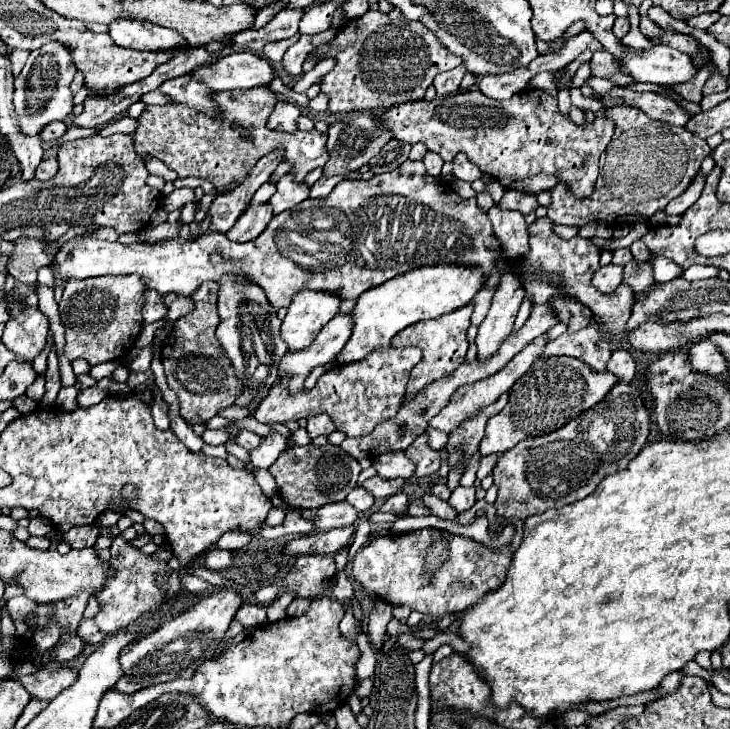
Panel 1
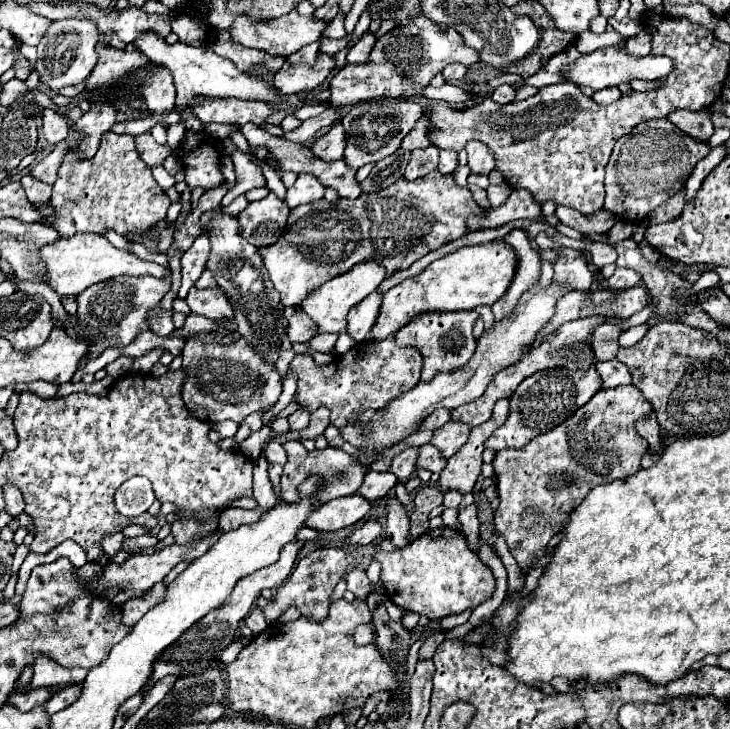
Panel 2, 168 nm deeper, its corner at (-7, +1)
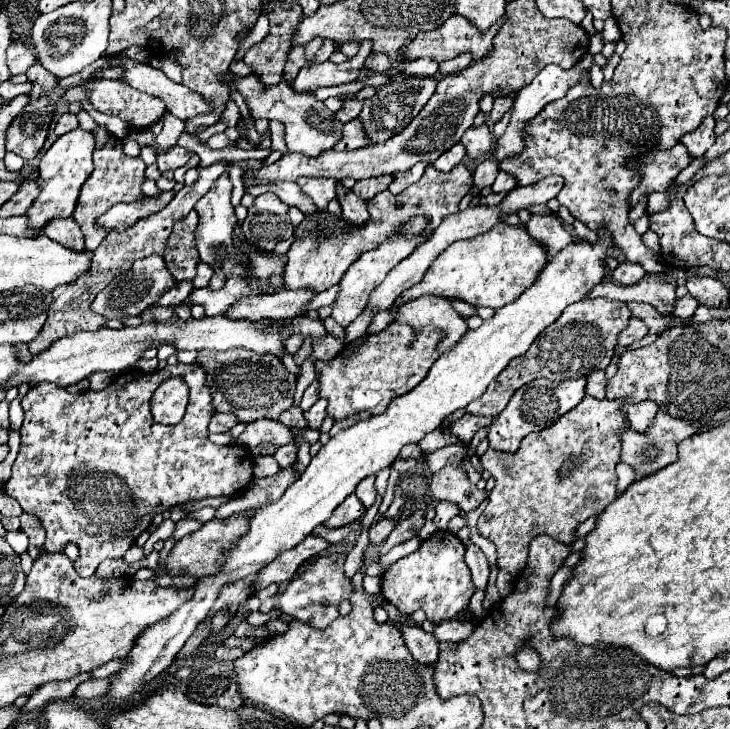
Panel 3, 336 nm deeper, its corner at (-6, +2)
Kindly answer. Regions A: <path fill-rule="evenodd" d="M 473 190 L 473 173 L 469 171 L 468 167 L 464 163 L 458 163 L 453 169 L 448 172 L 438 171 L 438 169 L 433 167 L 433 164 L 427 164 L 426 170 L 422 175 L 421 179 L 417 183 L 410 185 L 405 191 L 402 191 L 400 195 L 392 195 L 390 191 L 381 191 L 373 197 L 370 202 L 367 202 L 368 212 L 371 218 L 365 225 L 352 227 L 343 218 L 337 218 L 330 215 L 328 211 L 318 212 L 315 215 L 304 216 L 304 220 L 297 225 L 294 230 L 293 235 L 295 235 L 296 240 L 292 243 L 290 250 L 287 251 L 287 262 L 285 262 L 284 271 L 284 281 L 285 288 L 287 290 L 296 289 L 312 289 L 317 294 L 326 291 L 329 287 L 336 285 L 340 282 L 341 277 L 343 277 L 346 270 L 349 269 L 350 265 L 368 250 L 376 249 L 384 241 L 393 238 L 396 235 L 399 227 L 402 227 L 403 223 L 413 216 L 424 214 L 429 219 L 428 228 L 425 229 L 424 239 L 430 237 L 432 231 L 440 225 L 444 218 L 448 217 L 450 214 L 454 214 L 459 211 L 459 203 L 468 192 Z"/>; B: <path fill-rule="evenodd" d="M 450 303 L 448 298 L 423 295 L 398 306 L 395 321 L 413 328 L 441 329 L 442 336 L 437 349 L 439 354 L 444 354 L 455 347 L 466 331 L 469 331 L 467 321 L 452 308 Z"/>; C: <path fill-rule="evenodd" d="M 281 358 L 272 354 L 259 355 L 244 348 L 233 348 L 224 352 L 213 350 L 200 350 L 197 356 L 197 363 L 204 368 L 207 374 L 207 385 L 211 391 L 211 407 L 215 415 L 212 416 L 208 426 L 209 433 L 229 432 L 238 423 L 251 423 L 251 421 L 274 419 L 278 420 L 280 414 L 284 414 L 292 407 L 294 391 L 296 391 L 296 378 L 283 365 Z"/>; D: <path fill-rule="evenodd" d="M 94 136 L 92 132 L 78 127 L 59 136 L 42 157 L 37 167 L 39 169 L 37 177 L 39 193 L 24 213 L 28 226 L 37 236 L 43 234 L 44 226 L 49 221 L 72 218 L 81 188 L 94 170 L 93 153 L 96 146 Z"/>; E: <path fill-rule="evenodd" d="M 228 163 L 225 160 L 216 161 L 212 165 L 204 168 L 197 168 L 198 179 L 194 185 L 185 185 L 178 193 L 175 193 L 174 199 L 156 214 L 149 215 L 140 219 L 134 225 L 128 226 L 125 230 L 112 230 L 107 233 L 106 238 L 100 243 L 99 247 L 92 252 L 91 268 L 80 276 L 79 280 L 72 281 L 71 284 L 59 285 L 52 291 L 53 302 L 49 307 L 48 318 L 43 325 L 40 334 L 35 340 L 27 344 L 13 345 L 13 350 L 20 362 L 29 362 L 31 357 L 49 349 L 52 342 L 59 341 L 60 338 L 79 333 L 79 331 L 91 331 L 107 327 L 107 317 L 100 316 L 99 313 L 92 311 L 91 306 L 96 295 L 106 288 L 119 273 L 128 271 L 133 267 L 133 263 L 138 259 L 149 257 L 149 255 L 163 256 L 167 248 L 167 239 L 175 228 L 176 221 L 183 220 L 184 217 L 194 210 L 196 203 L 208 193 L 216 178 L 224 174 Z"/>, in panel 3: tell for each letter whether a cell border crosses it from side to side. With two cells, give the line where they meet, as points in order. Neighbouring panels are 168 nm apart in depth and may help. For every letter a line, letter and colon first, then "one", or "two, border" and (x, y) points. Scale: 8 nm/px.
A: one
B: one
C: two, border (215, 412), (232, 412), (240, 421)
D: one
E: one

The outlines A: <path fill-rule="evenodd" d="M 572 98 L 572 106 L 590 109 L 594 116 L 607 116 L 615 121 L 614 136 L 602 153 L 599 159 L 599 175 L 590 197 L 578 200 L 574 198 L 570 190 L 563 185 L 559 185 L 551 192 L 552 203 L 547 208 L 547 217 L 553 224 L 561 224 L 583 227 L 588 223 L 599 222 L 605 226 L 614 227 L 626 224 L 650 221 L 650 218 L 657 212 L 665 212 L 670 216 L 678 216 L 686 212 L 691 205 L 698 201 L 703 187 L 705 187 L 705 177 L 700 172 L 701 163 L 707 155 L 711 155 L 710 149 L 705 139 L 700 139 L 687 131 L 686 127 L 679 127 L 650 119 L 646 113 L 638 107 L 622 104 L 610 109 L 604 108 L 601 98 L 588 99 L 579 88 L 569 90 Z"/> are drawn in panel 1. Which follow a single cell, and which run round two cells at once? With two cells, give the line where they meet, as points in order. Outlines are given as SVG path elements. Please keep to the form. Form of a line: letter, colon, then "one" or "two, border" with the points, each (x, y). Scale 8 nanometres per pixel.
A: two, border (699, 172), (685, 189), (665, 207), (665, 211)

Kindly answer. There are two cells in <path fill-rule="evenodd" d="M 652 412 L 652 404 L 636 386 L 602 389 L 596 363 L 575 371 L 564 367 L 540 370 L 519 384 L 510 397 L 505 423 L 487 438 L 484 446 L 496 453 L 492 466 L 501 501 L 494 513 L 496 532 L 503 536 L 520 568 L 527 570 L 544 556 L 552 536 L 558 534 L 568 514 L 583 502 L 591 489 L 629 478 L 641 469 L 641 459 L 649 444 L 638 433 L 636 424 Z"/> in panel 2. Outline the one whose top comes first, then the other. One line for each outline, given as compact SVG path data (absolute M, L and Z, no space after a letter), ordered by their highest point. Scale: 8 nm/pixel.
M596 363L590 364L586 369L575 371L560 367L531 374L513 392L505 423L487 438L484 446L495 453L504 448L523 448L536 436L546 434L563 424L575 411L587 404L599 390L602 390L602 378L598 374Z
M622 385L602 389L550 432L536 436L523 448L504 448L496 452L492 466L501 503L494 513L494 525L496 532L507 542L507 547L520 568L527 570L532 563L544 556L552 536L558 534L568 519L568 514L583 502L591 489L629 478L641 469L641 459L648 451L649 444L638 433L636 424L647 419L652 412L652 404L636 386Z

